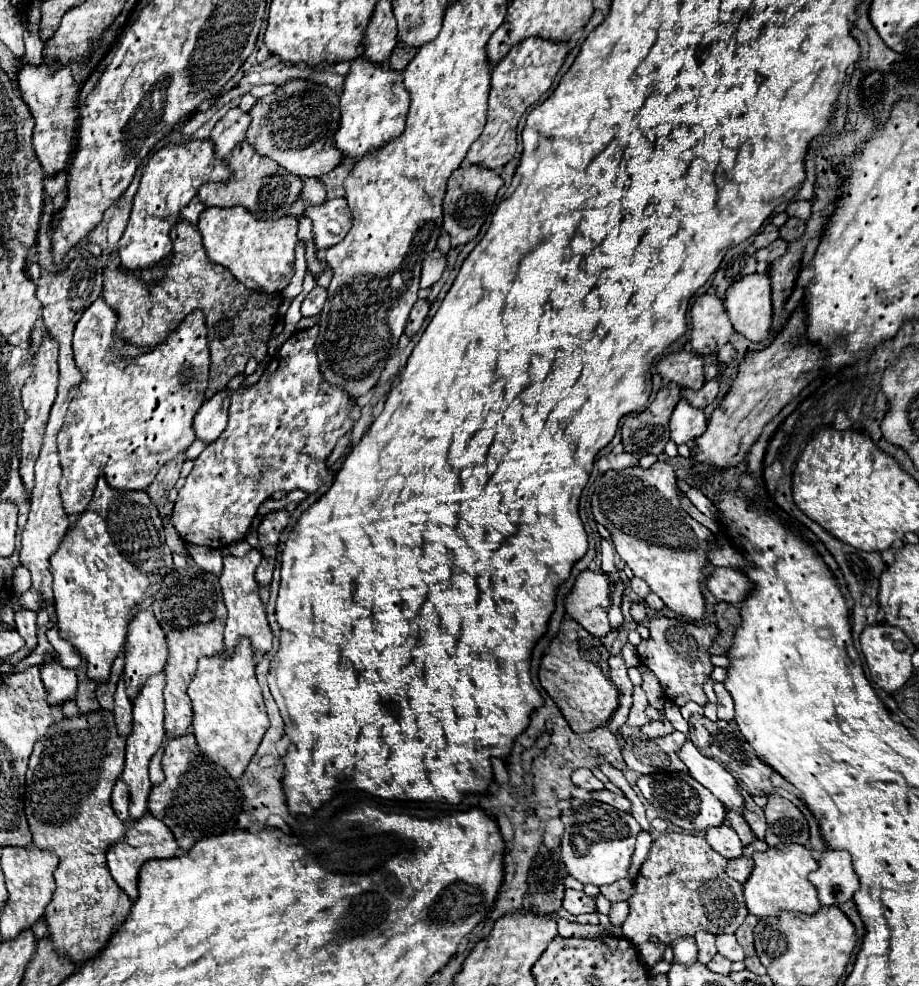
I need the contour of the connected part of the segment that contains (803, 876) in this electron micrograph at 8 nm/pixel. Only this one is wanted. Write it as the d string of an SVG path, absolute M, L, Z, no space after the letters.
M797 844L797 846L767 848L765 852L755 852L753 860L755 860L755 868L749 880L743 884L743 894L745 894L745 904L749 914L757 918L775 916L781 910L815 914L821 908L815 886L807 880L809 872L813 872L819 864L805 846Z

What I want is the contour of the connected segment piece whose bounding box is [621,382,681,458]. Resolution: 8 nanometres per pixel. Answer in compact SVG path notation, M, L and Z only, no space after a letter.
M665 382L665 384L667 386L657 392L655 400L651 402L651 406L647 410L643 410L641 414L625 418L625 422L621 426L625 452L629 452L637 458L647 456L647 454L661 454L665 444L669 442L669 418L671 418L671 412L675 410L677 402L681 400L681 388L675 382Z

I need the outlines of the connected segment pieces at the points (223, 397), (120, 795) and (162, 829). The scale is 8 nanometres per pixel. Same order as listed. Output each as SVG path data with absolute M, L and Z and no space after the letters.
M235 376L225 390L217 392L215 396L211 396L209 400L203 402L203 406L199 408L197 416L195 416L195 422L193 422L193 428L195 428L195 434L199 440L205 440L205 442L215 442L225 426L227 426L227 416L229 416L229 396L233 390L237 390L239 386L243 384L243 376Z
M117 780L115 788L113 788L113 796L111 796L111 804L115 814L119 816L119 820L127 822L129 820L129 788L127 784L123 784L123 780Z
M145 812L139 820L129 822L123 840L111 844L111 848L107 850L107 864L109 864L109 870L111 870L111 874L115 878L115 882L135 902L137 896L139 896L137 876L139 876L141 866L151 858L173 858L173 856L177 856L177 850L179 850L179 846L177 846L175 838L173 838L173 832L161 820L151 816L151 812Z

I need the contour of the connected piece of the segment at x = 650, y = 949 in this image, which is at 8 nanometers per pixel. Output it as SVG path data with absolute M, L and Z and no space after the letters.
M643 942L643 944L639 944L639 946L635 946L635 948L639 948L639 960L643 960L643 964L645 964L645 968L653 968L659 960L663 960L663 950L665 950L665 944L661 944L661 942Z

